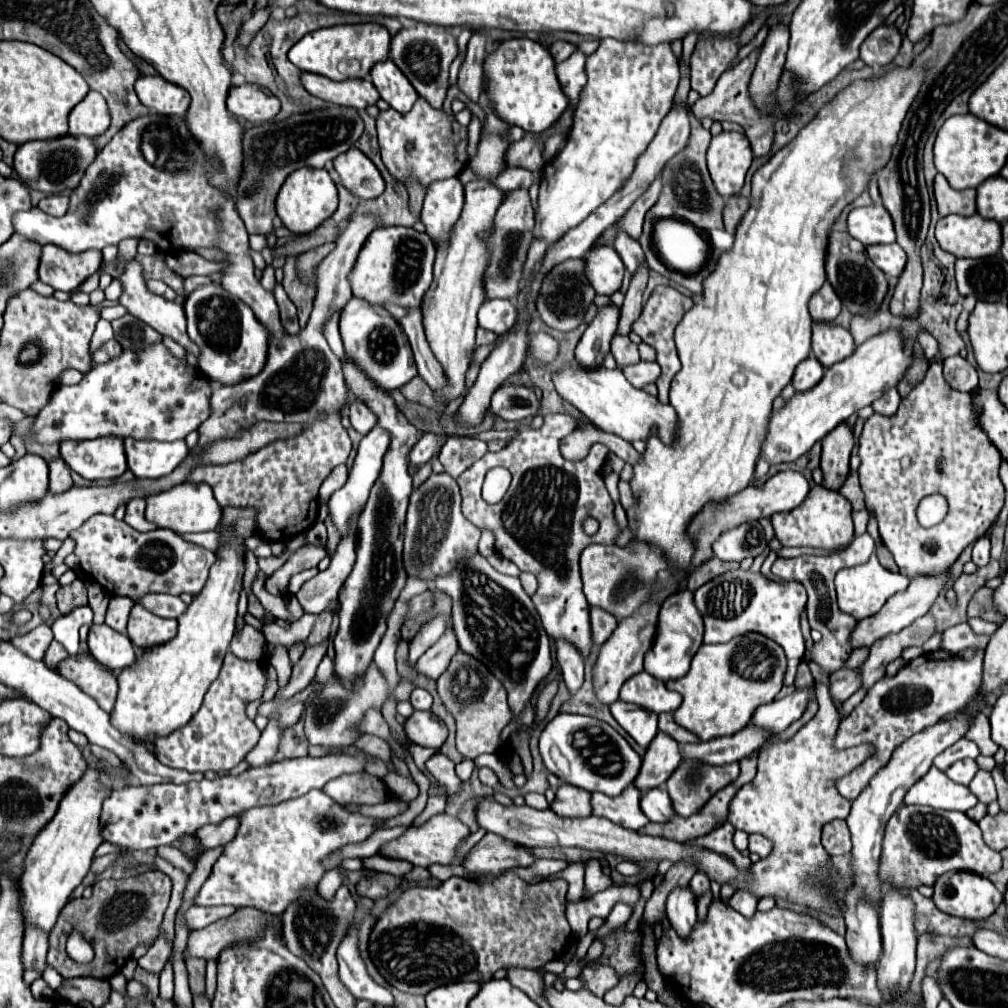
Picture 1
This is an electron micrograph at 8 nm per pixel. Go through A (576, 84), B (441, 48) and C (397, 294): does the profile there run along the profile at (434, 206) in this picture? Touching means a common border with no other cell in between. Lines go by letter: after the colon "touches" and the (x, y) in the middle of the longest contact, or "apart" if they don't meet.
A: apart
B: apart
C: touches (431, 238)

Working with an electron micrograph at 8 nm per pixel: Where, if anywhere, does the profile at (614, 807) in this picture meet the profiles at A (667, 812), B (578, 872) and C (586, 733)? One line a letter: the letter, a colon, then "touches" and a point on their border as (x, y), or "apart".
A: touches (642, 809)
B: apart
C: touches (612, 794)

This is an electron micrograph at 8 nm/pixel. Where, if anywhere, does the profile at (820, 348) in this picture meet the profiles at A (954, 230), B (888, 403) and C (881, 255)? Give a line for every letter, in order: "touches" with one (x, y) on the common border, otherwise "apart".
A: apart
B: apart
C: apart

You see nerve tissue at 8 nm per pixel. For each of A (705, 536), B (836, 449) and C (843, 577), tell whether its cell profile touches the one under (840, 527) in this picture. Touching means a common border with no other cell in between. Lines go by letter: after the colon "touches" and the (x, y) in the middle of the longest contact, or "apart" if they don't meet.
A: touches (795, 507)
B: touches (828, 488)
C: apart

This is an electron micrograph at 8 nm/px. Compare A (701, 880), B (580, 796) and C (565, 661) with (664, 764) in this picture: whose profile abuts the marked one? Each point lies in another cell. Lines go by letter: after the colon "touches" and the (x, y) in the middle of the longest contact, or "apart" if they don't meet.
A: apart
B: apart
C: apart

